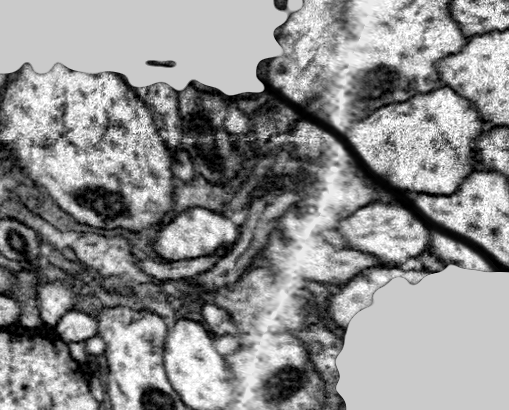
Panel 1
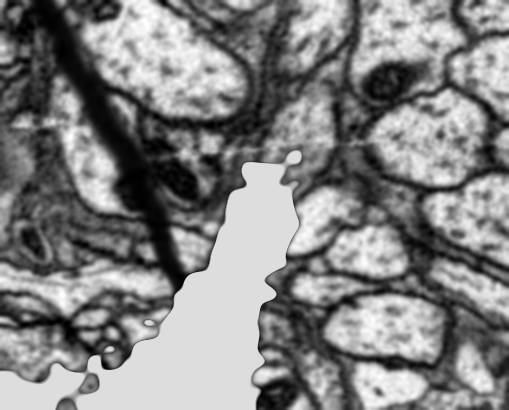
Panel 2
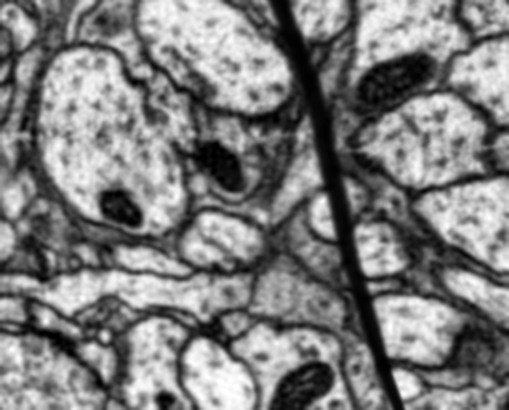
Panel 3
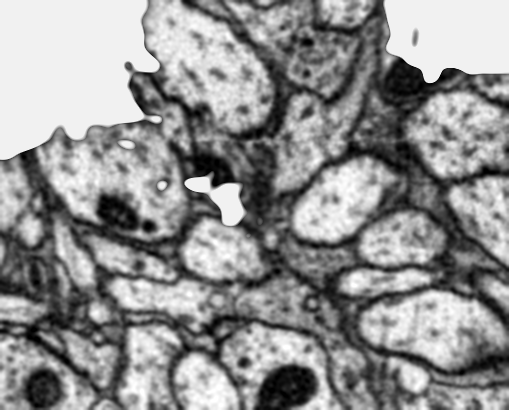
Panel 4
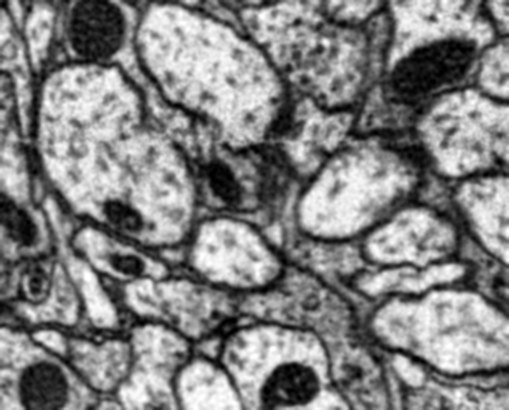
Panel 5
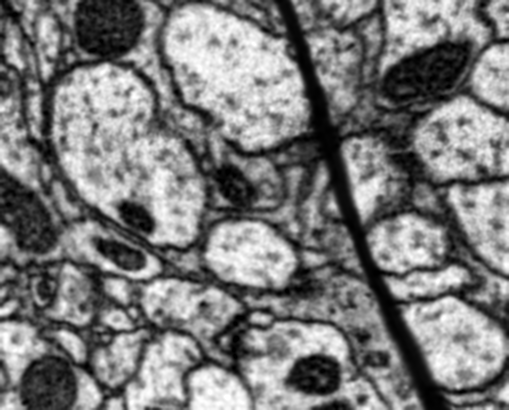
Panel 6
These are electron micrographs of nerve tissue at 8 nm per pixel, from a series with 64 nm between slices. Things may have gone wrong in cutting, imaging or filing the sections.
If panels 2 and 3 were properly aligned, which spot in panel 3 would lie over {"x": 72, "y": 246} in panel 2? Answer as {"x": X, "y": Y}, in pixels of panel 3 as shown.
{"x": 69, "y": 250}

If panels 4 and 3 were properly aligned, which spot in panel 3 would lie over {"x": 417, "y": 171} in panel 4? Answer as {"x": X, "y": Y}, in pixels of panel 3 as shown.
{"x": 393, "y": 179}

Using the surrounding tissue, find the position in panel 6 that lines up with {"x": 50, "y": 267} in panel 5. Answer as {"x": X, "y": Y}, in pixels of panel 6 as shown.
{"x": 58, "y": 263}

